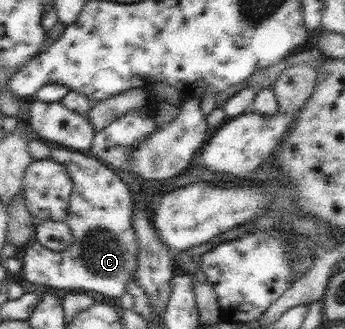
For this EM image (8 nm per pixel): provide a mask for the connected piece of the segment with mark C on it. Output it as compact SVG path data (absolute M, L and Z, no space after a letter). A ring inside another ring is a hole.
M52 147L51 158L61 163L73 179L69 210L65 223L72 230L73 244L64 251L52 251L38 243L29 242L19 258L23 263L22 274L26 281L64 291L96 291L120 299L126 291L130 277L137 272L138 244L131 222L134 201L128 184L98 158L64 147Z

